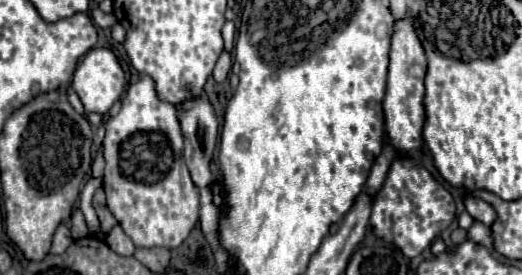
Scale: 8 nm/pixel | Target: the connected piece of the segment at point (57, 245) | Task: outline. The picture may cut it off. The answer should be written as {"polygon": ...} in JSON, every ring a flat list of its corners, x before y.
{"polygon":[[60,224,58,228,56,228,56,232,54,232,54,238,52,238,52,254,62,254,68,246,72,244,72,236,70,236,70,230,64,226,64,224]]}

